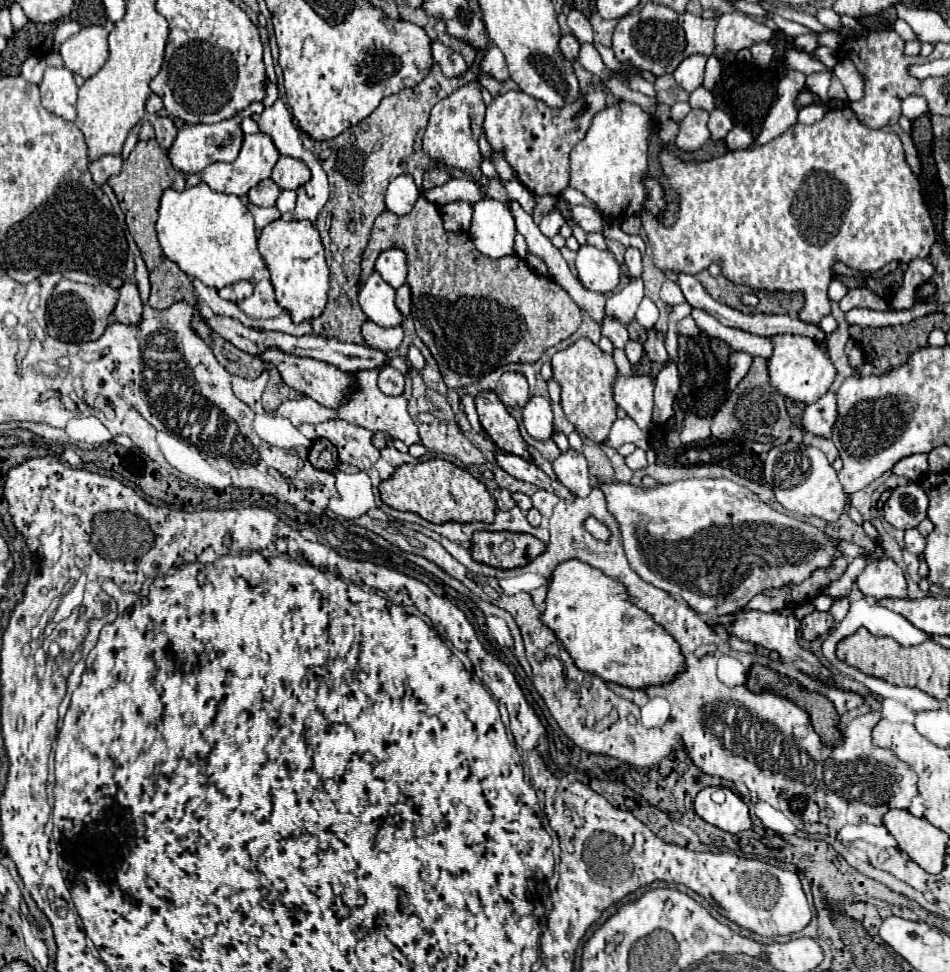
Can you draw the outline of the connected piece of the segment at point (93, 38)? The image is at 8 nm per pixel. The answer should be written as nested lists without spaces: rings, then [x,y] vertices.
[[[101,25],[83,27],[77,35],[61,43],[57,53],[63,57],[63,63],[71,73],[89,79],[105,65],[109,57],[107,31]]]

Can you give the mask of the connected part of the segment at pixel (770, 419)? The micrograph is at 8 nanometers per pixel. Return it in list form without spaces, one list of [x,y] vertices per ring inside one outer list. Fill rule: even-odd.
[[[755,357],[749,373],[741,379],[737,389],[727,397],[721,409],[713,417],[711,431],[719,439],[727,439],[727,435],[741,435],[747,439],[755,453],[769,453],[773,447],[781,443],[797,443],[803,441],[803,431],[793,425],[791,417],[785,409],[785,397],[777,389],[771,389],[769,375],[767,375],[767,359]]]

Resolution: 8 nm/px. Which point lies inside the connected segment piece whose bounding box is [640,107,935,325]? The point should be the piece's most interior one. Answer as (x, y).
(778, 218)

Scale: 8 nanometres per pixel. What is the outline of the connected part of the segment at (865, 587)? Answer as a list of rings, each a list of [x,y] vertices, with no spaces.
[[[881,557],[869,561],[857,577],[857,587],[865,597],[875,599],[907,599],[907,581],[895,561]]]

